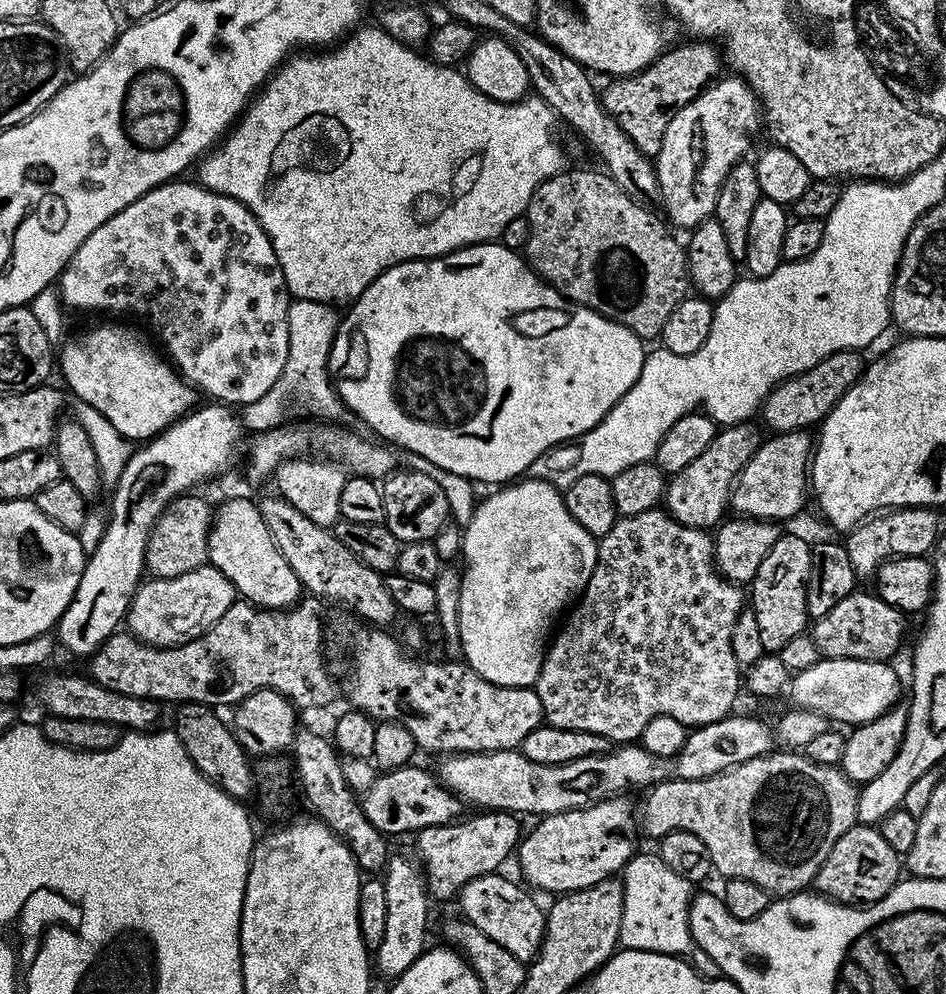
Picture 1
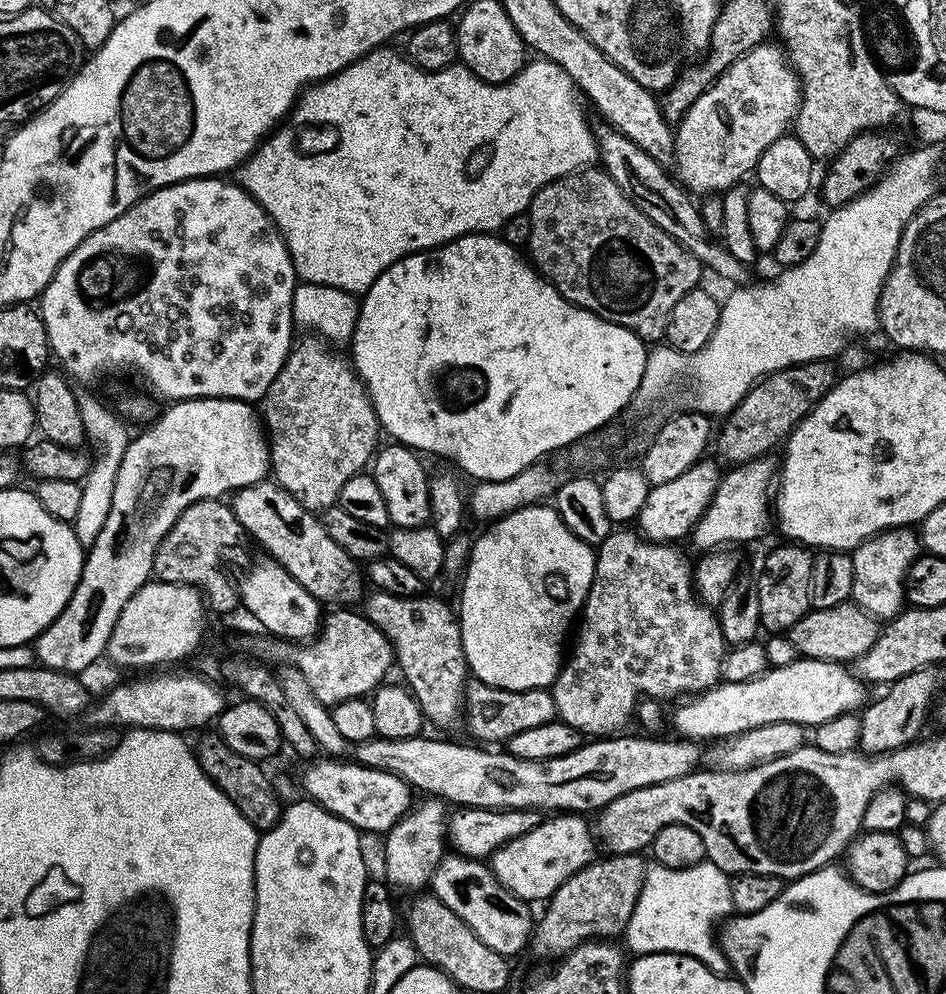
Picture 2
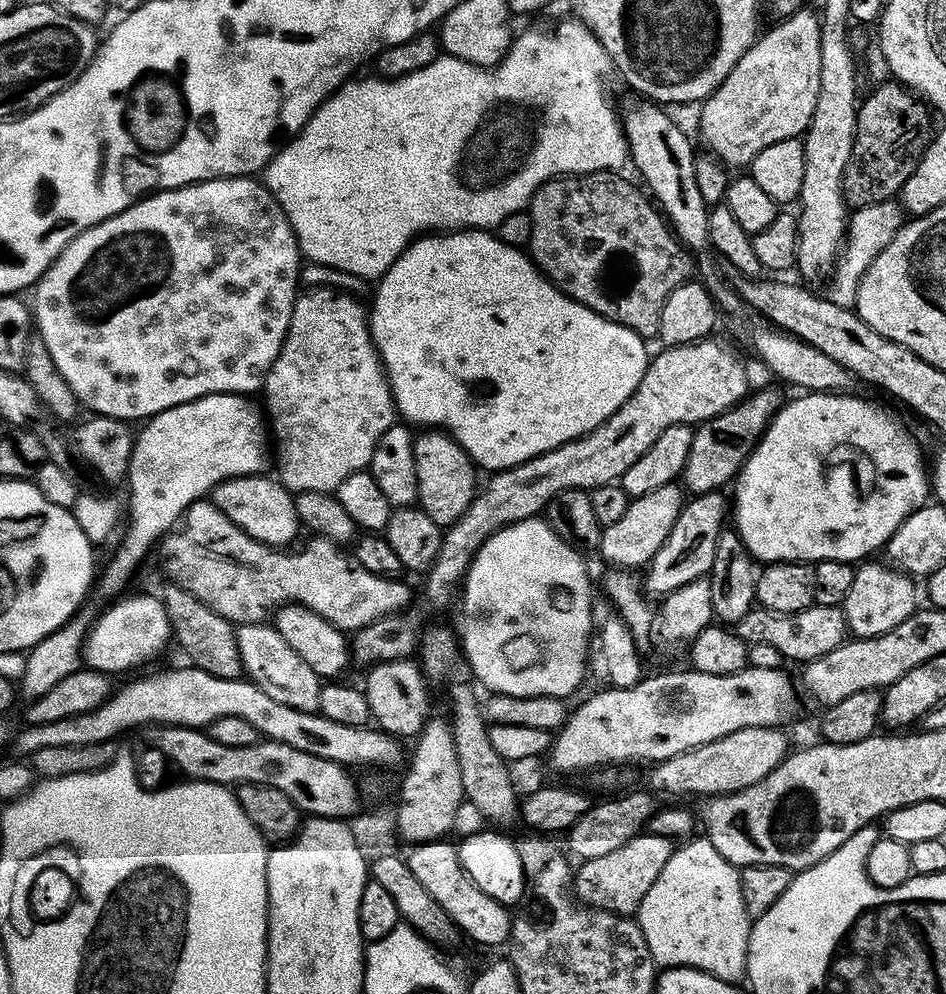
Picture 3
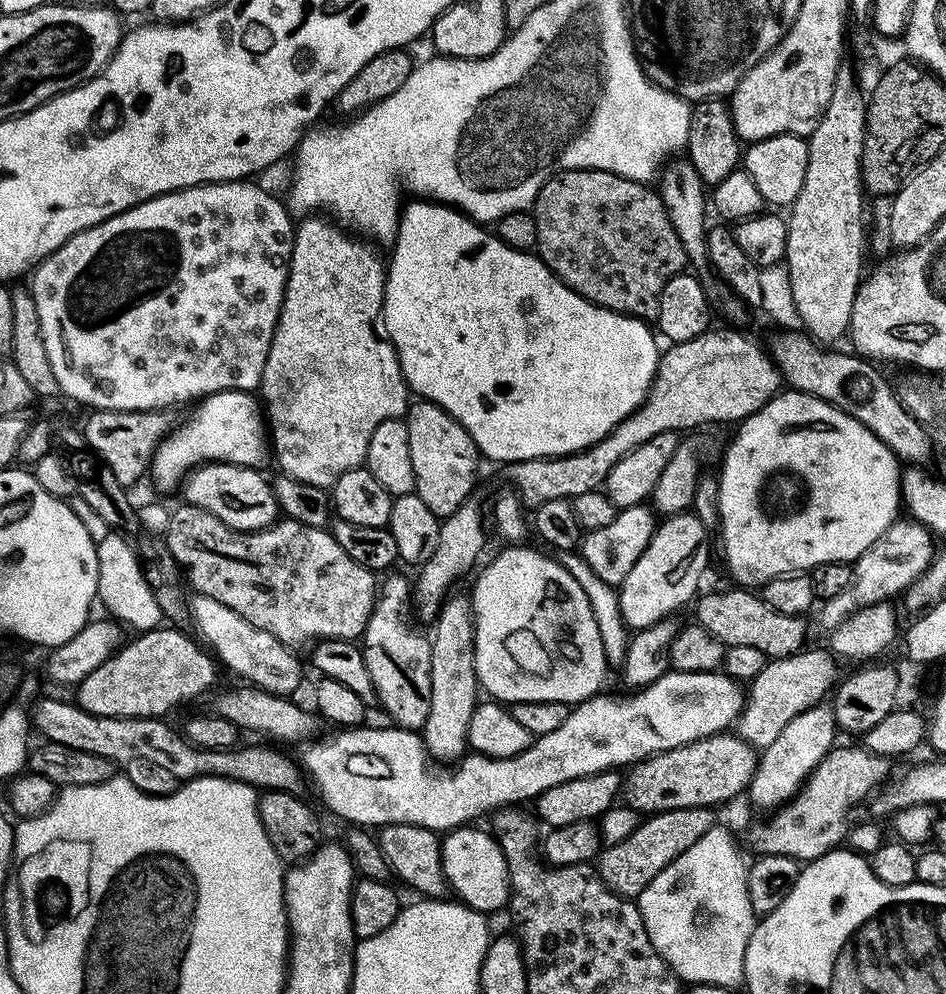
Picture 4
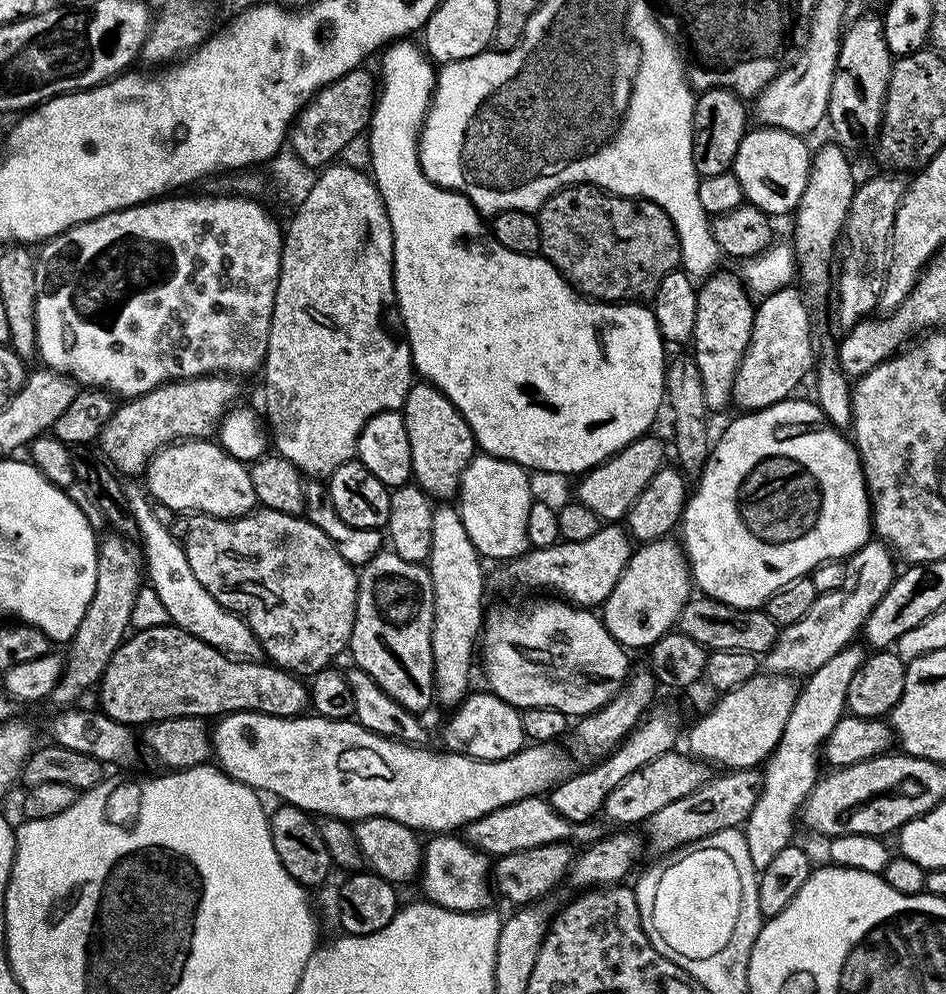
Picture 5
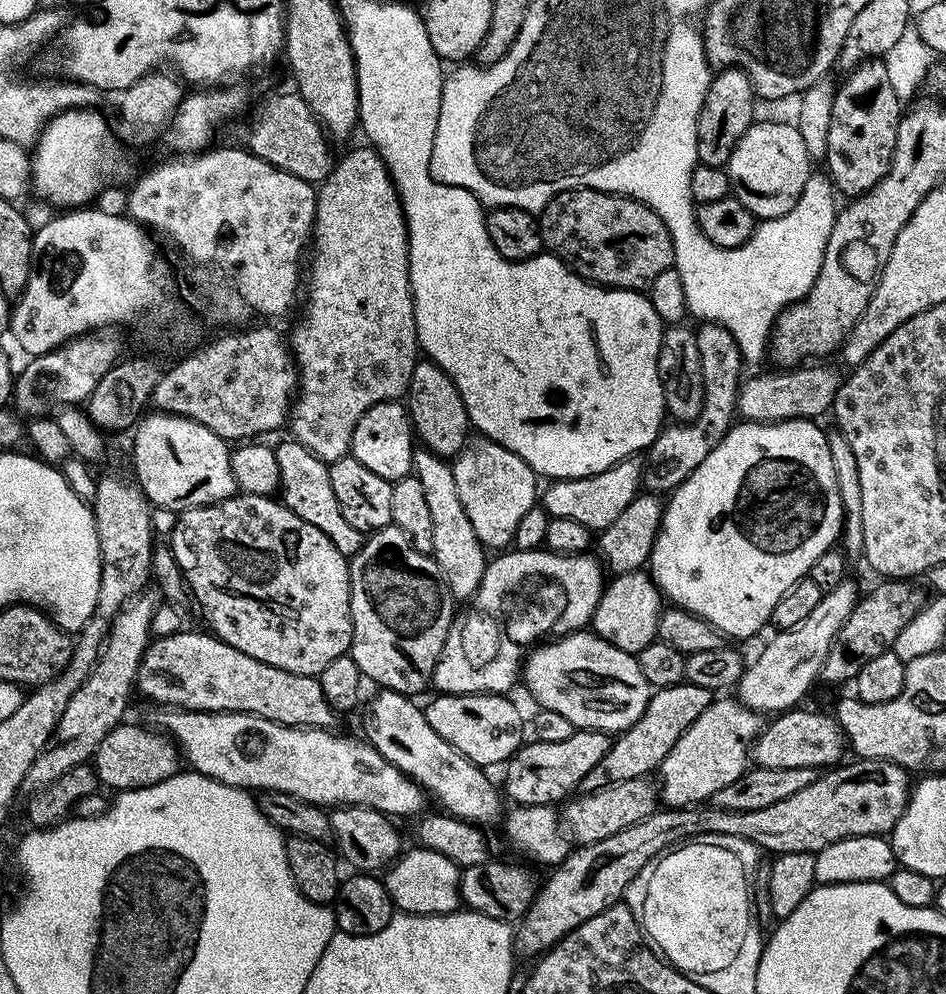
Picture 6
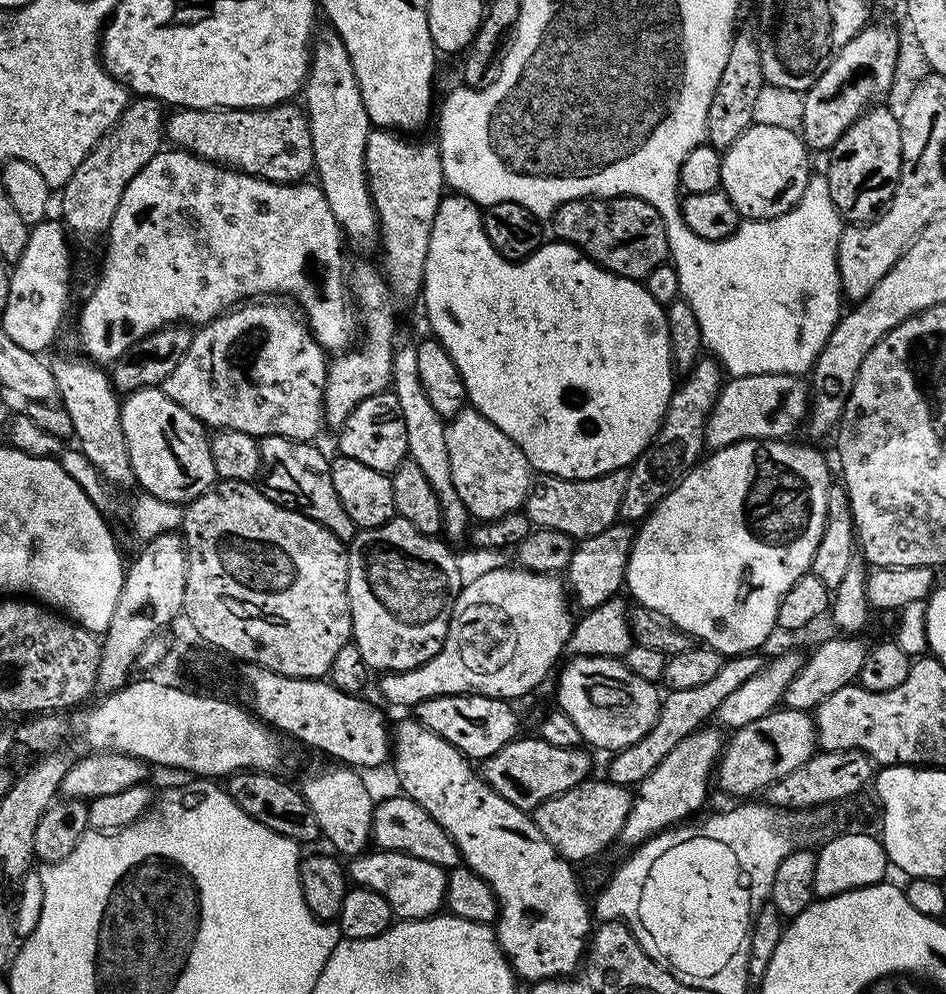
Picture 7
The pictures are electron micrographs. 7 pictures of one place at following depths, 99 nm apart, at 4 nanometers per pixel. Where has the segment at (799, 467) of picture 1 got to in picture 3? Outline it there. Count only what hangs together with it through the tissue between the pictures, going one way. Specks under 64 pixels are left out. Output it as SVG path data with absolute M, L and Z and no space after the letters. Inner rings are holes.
M720 490L701 492L685 503L678 522L674 522L674 530L670 530L670 538L662 542L658 554L654 554L652 563L647 565L646 588L649 593L667 594L686 586L686 582L694 582L711 573L716 539L725 531L724 519L730 516L730 504L724 501L724 494Z

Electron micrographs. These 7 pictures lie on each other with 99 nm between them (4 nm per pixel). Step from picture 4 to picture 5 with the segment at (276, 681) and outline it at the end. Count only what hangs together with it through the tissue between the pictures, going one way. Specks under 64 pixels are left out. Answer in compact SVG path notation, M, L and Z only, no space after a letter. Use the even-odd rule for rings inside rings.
M123 477L120 485L130 512L134 514L147 581L149 578L161 606L169 615L167 616L169 621L177 628L194 634L196 638L201 638L207 645L214 646L220 652L237 658L257 659L263 653L257 636L239 615L222 607L202 586L202 582L194 577L194 570L191 569L190 562L186 560L185 552L173 531L169 527L167 529L156 514L157 509L151 502L143 483L135 477Z

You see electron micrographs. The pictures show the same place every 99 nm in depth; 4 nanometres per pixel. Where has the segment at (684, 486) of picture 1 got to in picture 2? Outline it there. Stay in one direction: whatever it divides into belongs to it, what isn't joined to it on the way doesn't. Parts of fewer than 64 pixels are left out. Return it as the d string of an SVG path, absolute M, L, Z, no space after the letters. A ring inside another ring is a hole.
M715 459L713 460L700 460L679 478L662 482L662 486L649 487L646 506L642 506L638 517L638 531L644 539L652 540L656 544L670 544L680 542L683 536L684 539L691 537L694 526L702 518L702 514L706 514L714 498L714 490L718 490L722 468L719 468L721 465Z

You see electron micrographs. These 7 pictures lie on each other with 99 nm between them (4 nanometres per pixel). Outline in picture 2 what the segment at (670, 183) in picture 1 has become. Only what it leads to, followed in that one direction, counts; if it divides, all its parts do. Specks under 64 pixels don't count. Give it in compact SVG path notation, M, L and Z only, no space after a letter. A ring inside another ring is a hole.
M772 42L759 44L756 48L751 48L742 58L735 60L725 72L716 77L713 84L700 95L698 102L690 106L683 120L679 121L674 132L676 137L674 172L676 168L675 175L679 183L689 193L703 198L723 194L728 189L737 187L743 181L740 179L755 169L766 146L770 146L778 137L785 135L795 121L802 95L800 77L789 64L783 47L773 44Z

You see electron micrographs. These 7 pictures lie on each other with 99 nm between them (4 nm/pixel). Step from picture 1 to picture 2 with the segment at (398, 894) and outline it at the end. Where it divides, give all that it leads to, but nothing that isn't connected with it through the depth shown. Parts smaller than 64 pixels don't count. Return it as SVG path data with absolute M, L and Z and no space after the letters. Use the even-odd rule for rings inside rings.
M424 798L417 803L401 820L394 825L383 837L384 840L384 872L387 883L393 889L416 894L421 890L427 889L432 882L434 870L440 865L440 859L446 854L446 833L448 830L449 813L444 813L446 809L445 801L439 798Z

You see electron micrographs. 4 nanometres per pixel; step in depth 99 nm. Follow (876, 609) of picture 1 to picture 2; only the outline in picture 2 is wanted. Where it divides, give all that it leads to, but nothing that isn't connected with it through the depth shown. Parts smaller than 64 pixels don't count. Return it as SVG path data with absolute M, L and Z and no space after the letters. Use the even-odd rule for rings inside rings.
M849 602L829 608L812 608L801 620L794 622L786 635L797 653L805 660L825 660L847 665L866 654L870 646L874 646L880 636L881 627L881 621L876 617L862 610L856 603Z

